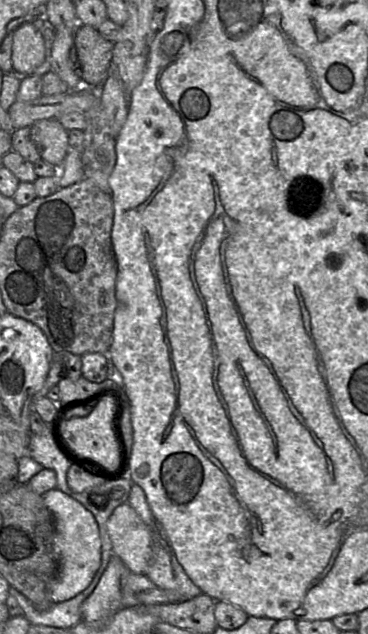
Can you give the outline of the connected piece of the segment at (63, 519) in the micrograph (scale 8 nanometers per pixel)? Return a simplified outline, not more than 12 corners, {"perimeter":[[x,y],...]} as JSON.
{"perimeter":[[61,490],[54,517],[57,575],[49,599],[85,590],[101,564],[94,515]]}

